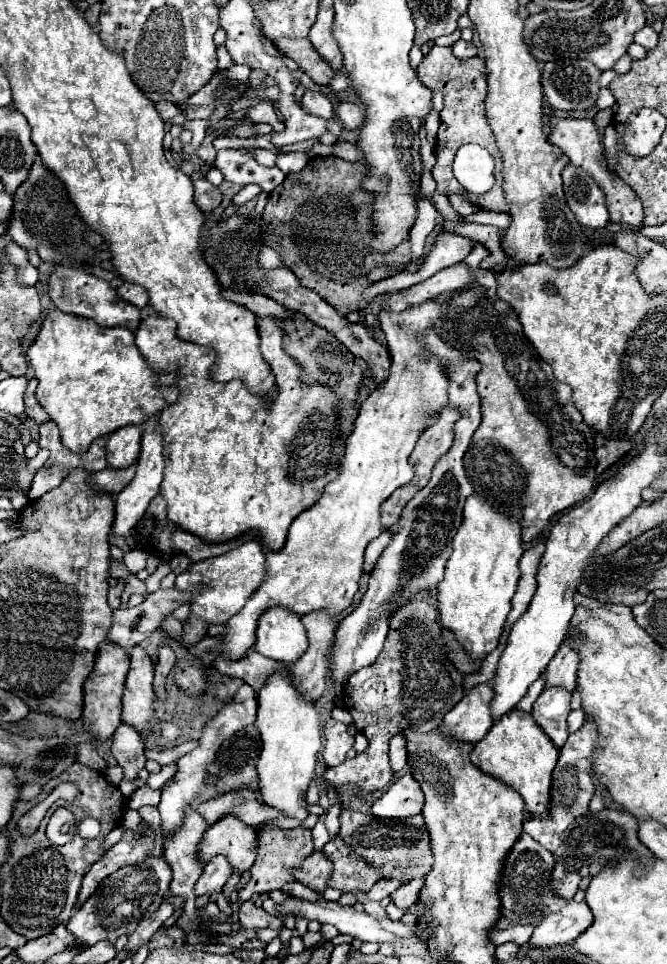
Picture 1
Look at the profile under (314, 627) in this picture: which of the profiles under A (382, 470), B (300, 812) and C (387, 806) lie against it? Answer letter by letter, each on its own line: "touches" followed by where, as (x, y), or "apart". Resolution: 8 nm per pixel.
A: touches (319, 610)
B: touches (300, 690)
C: apart

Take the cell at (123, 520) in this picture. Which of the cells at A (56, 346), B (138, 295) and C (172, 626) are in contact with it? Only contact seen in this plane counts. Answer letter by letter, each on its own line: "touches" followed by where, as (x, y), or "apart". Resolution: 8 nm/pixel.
A: touches (149, 418)
B: apart
C: apart

